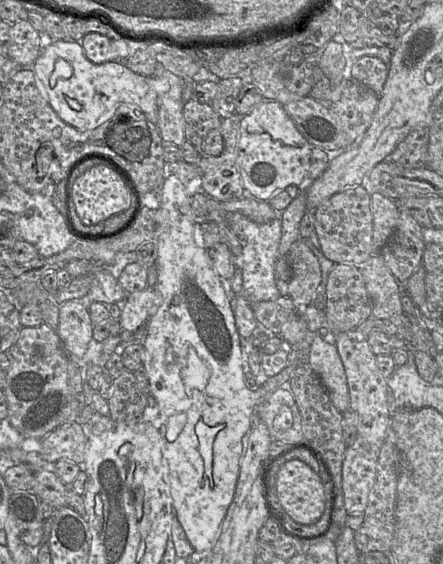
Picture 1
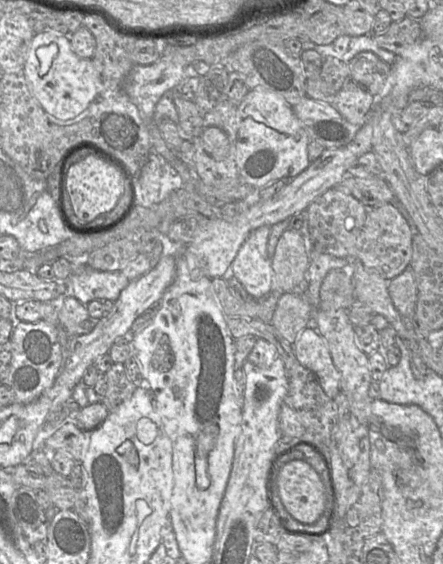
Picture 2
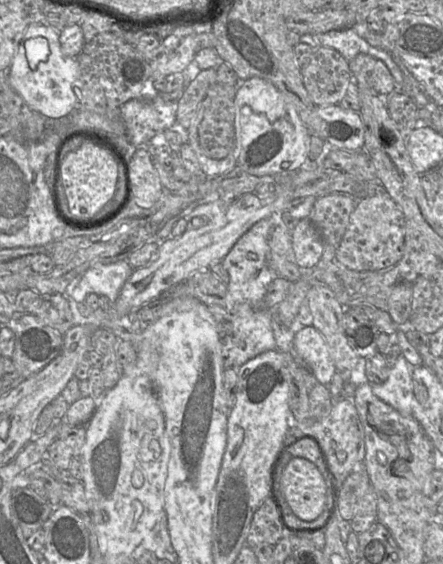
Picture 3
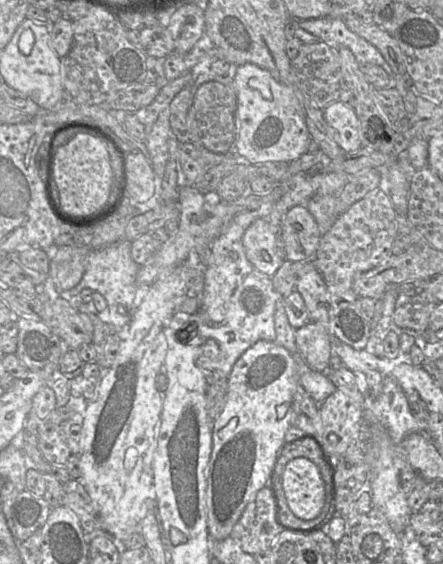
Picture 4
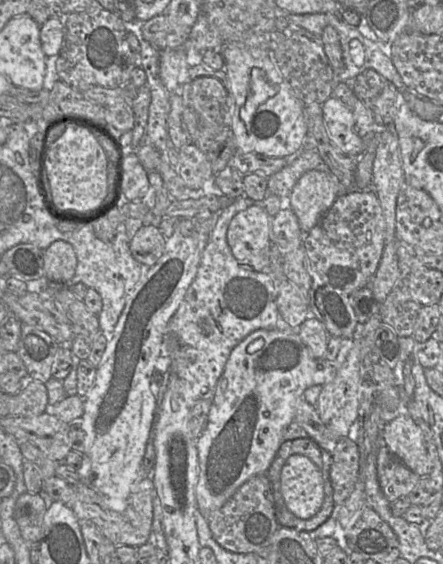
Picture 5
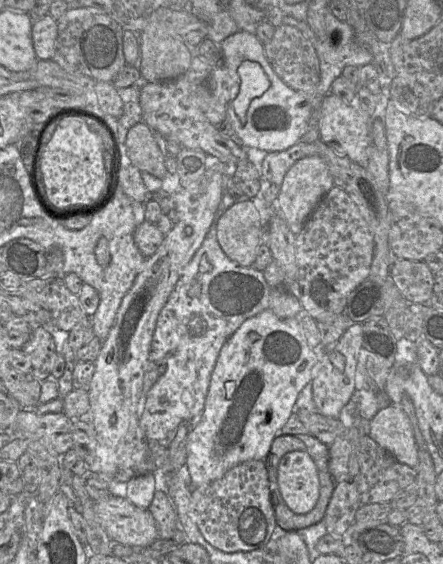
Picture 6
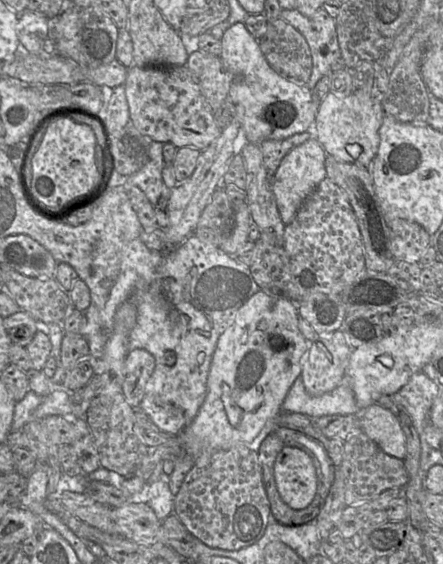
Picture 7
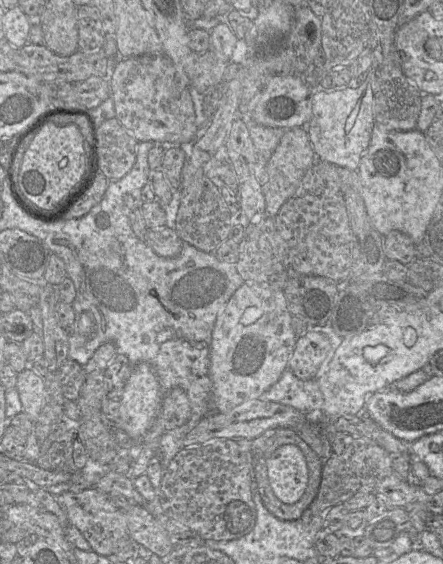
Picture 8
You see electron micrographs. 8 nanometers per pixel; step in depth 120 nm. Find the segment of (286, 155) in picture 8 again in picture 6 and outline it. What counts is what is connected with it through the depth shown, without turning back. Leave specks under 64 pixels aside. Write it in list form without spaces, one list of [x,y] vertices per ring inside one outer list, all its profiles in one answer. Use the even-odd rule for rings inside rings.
[[[319,155],[304,157],[287,171],[277,196],[278,212],[290,231],[298,234],[323,196],[334,186],[324,159]]]

